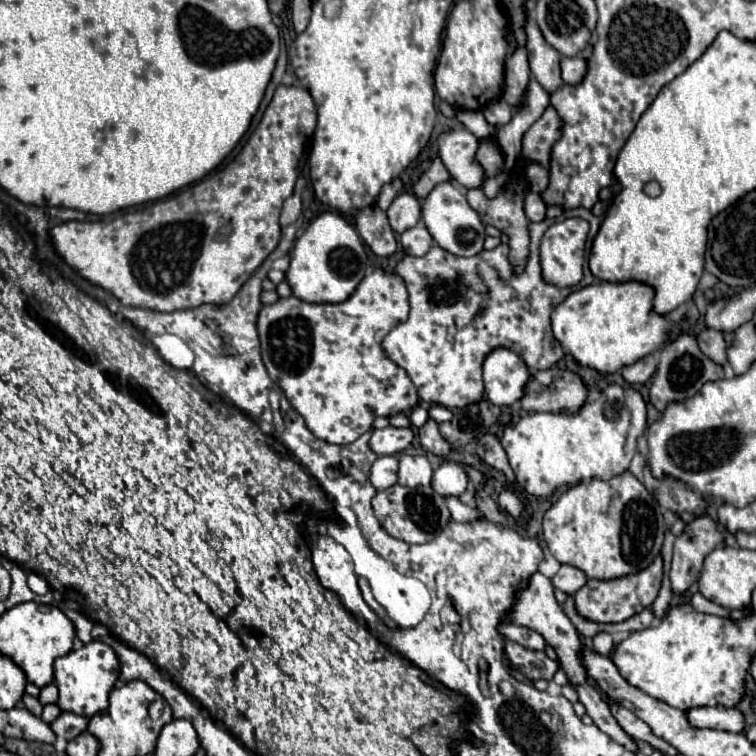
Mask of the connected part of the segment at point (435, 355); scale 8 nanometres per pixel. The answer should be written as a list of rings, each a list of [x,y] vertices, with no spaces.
[[[543,219],[539,223],[529,223],[531,231],[531,255],[527,261],[527,267],[521,275],[513,277],[511,265],[509,265],[509,249],[507,245],[499,245],[491,251],[481,251],[473,257],[457,257],[447,251],[443,251],[439,245],[433,245],[427,255],[423,257],[411,257],[405,255],[403,261],[397,265],[397,275],[403,277],[407,291],[409,291],[409,319],[405,323],[399,323],[389,331],[389,335],[383,339],[383,349],[389,355],[391,361],[395,361],[399,367],[403,367],[413,381],[413,385],[419,391],[419,397],[427,403],[443,405],[443,407],[465,407],[479,403],[483,399],[485,387],[481,377],[481,361],[497,347],[511,349],[527,365],[531,373],[549,369],[557,361],[565,357],[559,341],[553,337],[551,331],[551,313],[553,309],[573,291],[573,289],[555,289],[547,285],[541,279],[541,263],[539,263],[539,241],[547,227],[551,225],[551,219]]]

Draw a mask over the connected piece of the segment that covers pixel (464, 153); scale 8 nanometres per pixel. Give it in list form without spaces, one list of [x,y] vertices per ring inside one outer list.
[[[451,129],[437,137],[439,157],[443,159],[451,177],[465,189],[479,187],[485,179],[481,165],[475,161],[477,137],[467,129]]]

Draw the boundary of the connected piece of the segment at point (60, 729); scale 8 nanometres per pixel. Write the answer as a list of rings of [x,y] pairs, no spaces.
[[[61,713],[53,723],[49,723],[49,727],[53,729],[53,733],[57,737],[63,737],[67,741],[75,739],[79,733],[83,733],[87,729],[87,721],[85,717],[79,717],[75,713]]]

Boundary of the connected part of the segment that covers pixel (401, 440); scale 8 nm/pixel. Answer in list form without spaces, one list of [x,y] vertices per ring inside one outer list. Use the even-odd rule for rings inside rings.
[[[385,427],[385,429],[373,429],[371,435],[371,449],[377,455],[397,455],[405,451],[413,443],[413,429],[411,427]]]

